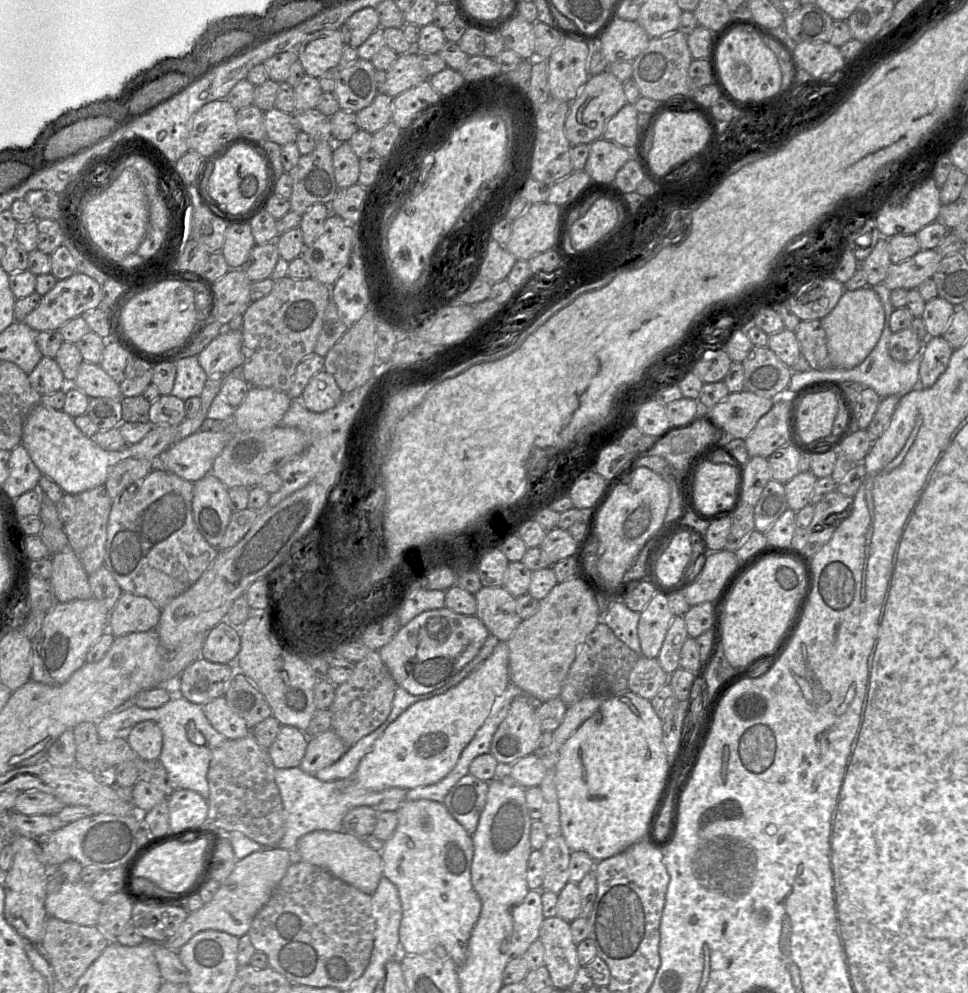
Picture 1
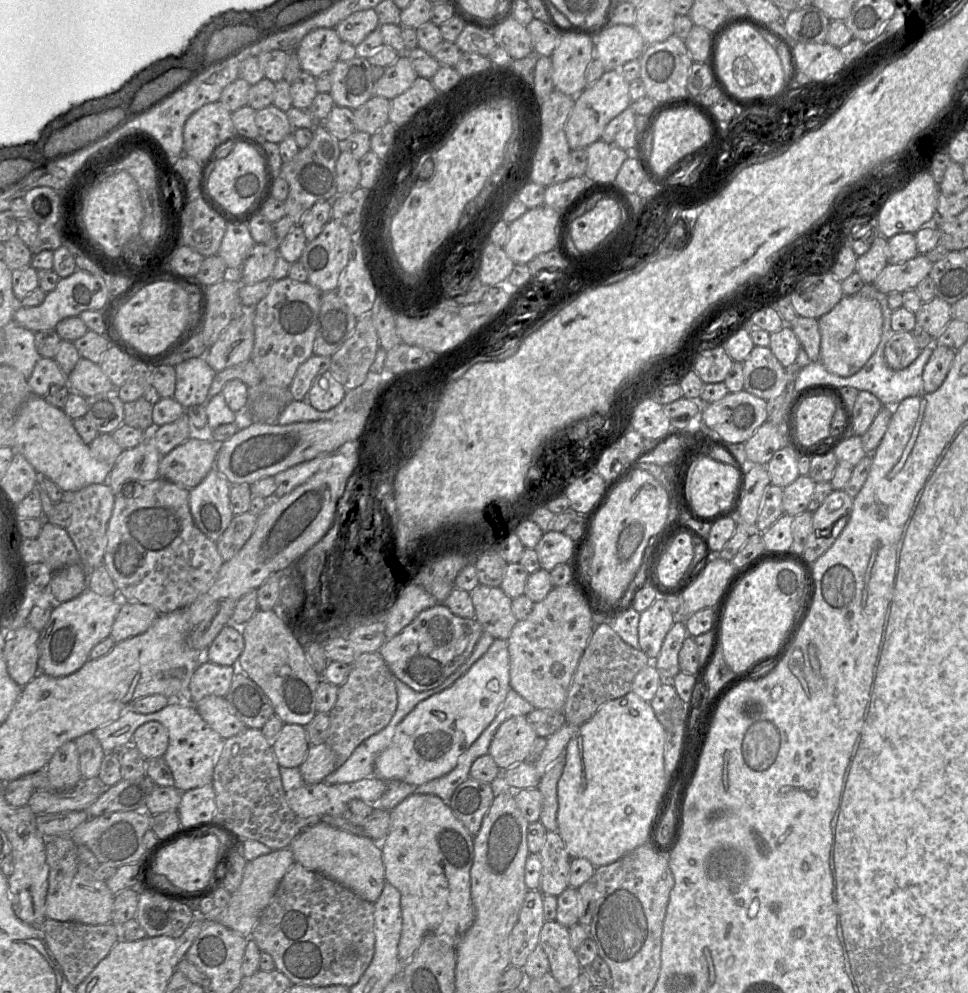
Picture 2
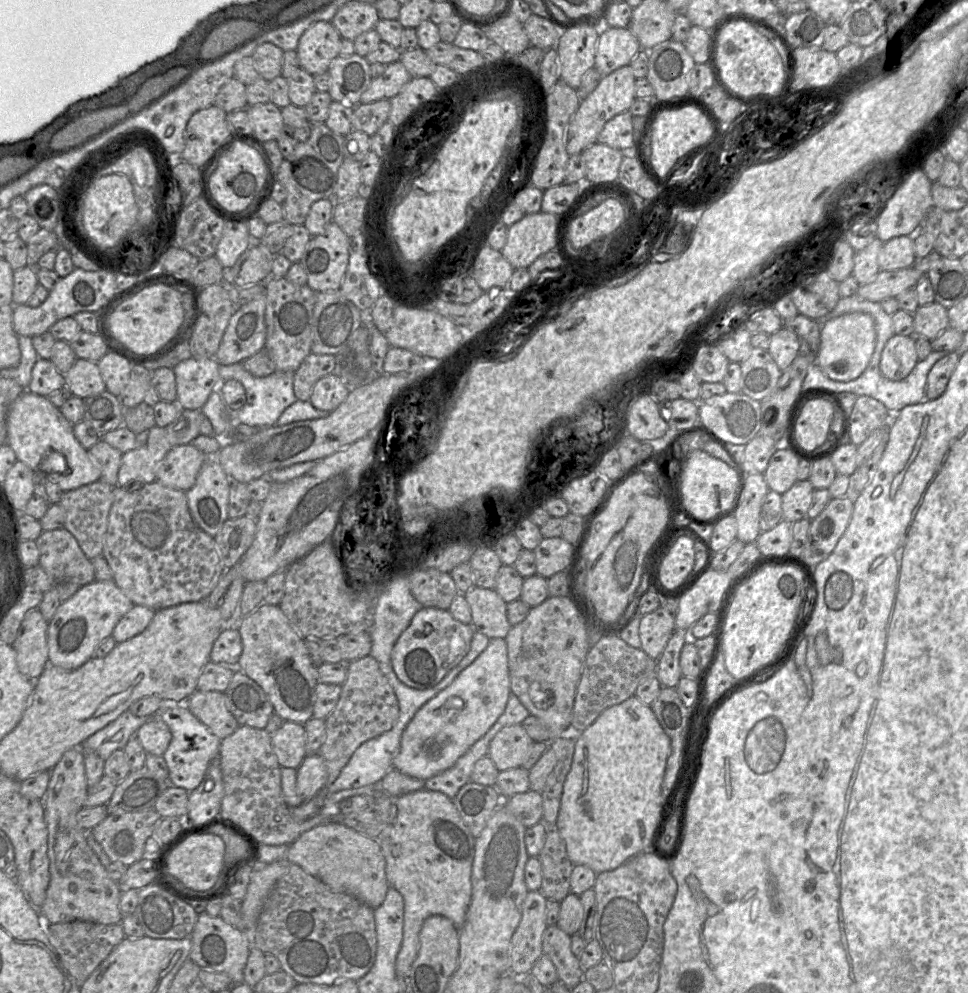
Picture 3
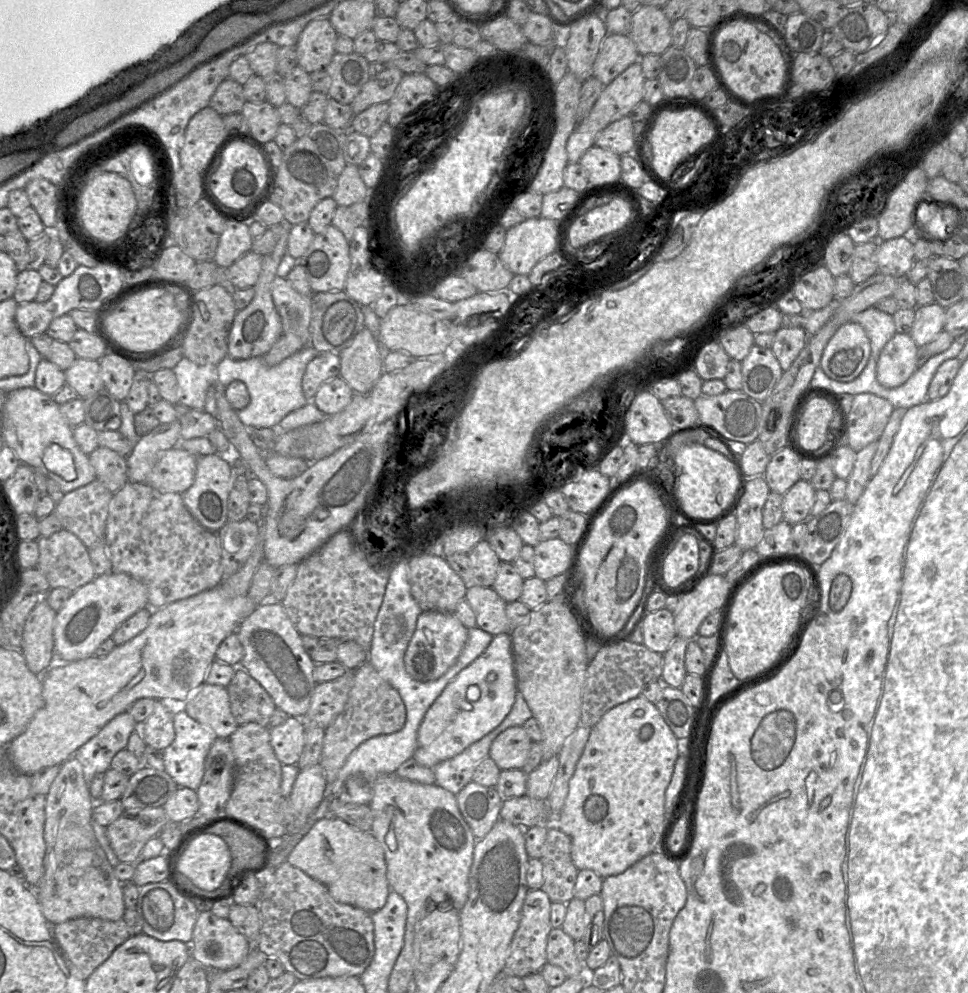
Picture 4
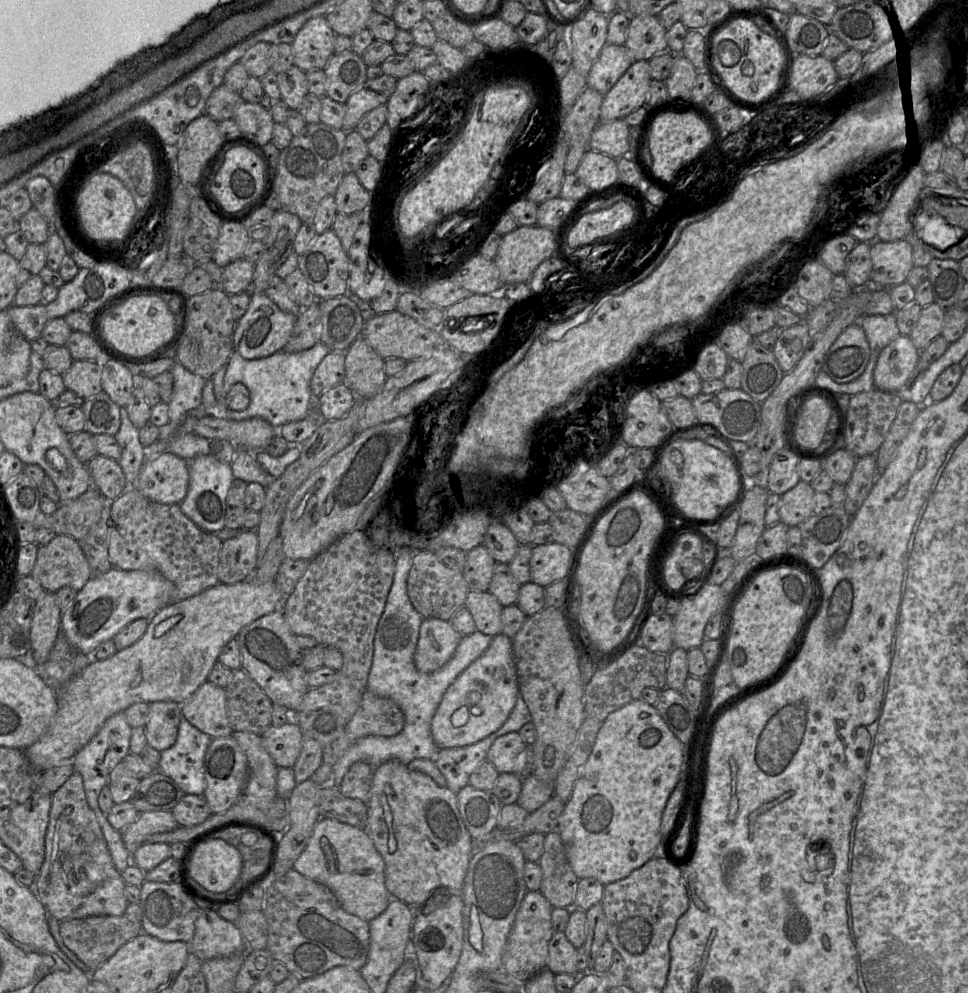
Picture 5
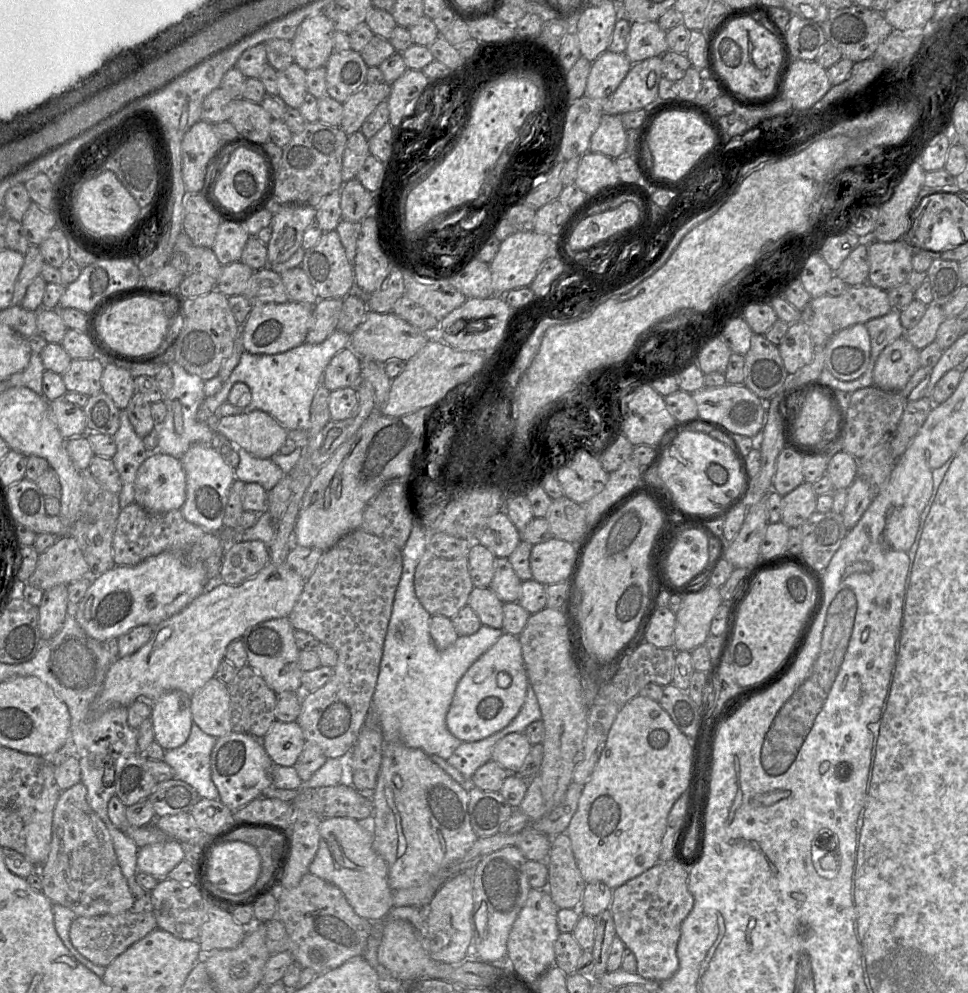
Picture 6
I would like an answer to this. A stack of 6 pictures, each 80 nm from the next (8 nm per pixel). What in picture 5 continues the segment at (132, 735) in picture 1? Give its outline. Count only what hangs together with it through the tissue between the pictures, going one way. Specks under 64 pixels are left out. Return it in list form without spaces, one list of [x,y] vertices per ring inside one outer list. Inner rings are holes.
[[[155,701],[149,705],[144,725],[147,744],[162,752],[172,747],[177,739],[182,718],[181,704],[172,701]]]

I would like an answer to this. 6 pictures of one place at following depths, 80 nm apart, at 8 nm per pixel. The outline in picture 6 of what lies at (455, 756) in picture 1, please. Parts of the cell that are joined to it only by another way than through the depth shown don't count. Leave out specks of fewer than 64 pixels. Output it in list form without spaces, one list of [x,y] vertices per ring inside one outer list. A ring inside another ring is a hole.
[[[504,632],[459,680],[446,715],[448,730],[462,742],[483,740],[504,729],[524,704],[529,680],[517,636]]]

